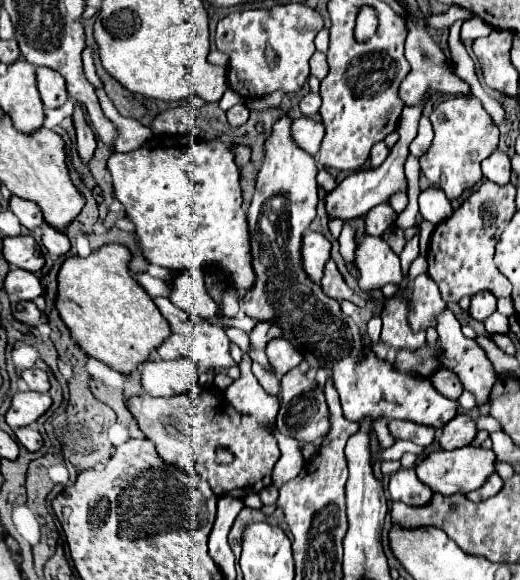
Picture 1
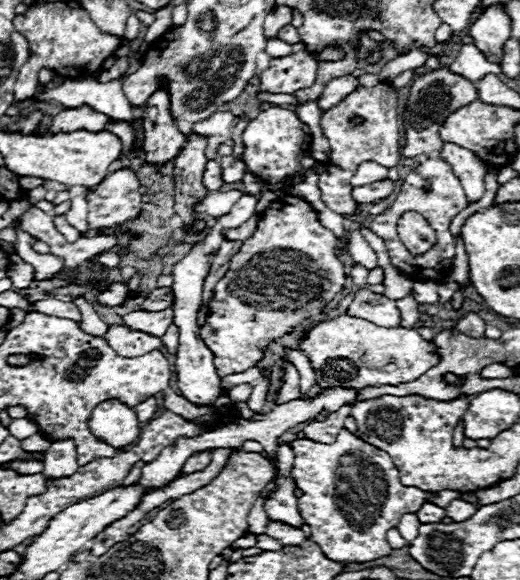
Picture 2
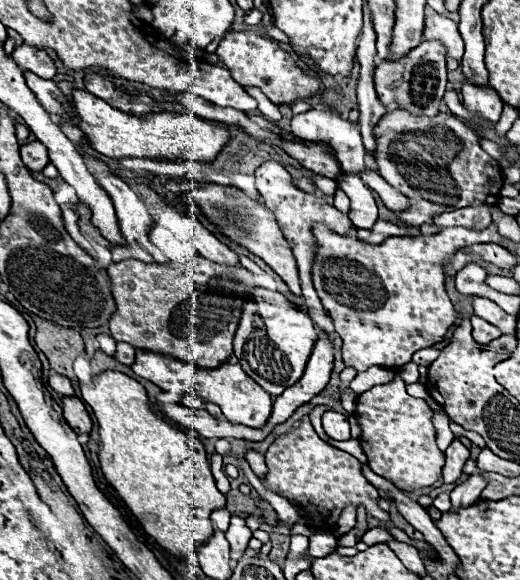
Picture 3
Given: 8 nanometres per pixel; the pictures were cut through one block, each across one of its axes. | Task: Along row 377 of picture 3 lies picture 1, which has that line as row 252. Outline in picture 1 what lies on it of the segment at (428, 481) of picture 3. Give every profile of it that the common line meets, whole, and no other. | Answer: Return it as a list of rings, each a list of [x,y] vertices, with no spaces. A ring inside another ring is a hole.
[[[390,228],[390,230],[386,230],[386,232],[382,234],[382,238],[390,244],[390,248],[392,248],[396,254],[400,254],[402,248],[404,248],[404,244],[406,244],[404,234],[402,234],[400,228]]]

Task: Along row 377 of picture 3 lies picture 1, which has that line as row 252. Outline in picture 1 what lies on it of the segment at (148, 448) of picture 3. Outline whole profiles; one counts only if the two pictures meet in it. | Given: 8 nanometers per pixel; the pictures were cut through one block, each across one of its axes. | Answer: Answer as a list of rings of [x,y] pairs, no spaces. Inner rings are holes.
[[[120,244],[102,246],[100,250],[92,252],[88,258],[78,258],[78,256],[66,258],[58,272],[58,296],[56,296],[56,308],[60,312],[60,318],[68,326],[78,346],[90,358],[104,362],[106,366],[124,376],[136,370],[138,364],[144,364],[150,358],[150,352],[156,350],[170,336],[168,322],[162,318],[152,298],[136,284],[136,280],[132,280],[128,272],[128,260],[130,252]]]

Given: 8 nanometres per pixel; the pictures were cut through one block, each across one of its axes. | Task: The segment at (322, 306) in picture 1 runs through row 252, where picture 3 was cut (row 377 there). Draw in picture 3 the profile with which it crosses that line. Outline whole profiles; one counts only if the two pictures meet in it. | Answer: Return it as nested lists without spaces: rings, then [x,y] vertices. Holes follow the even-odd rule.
[[[254,288],[250,292],[256,302],[256,312],[244,312],[234,334],[234,356],[248,376],[252,376],[270,396],[280,396],[288,386],[296,384],[304,374],[306,362],[318,340],[314,322],[298,310],[280,292]]]

